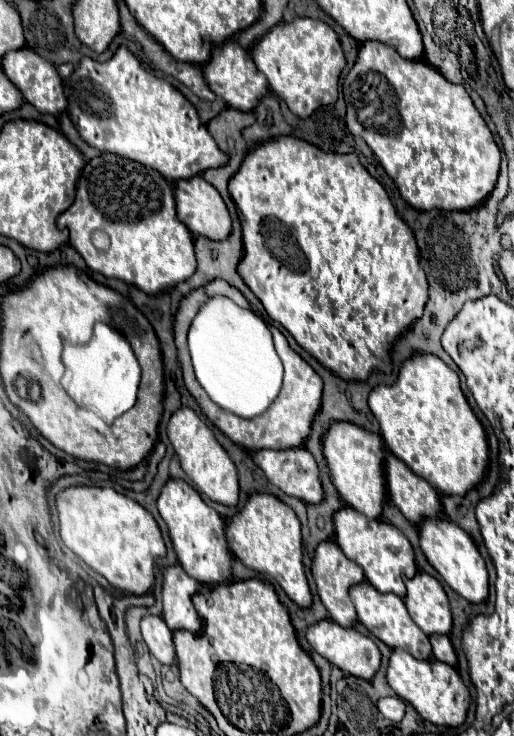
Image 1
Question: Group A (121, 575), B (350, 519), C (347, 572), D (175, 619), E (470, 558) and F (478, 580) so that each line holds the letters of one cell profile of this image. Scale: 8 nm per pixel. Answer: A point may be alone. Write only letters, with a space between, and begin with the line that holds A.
A
B
C
D
E F

